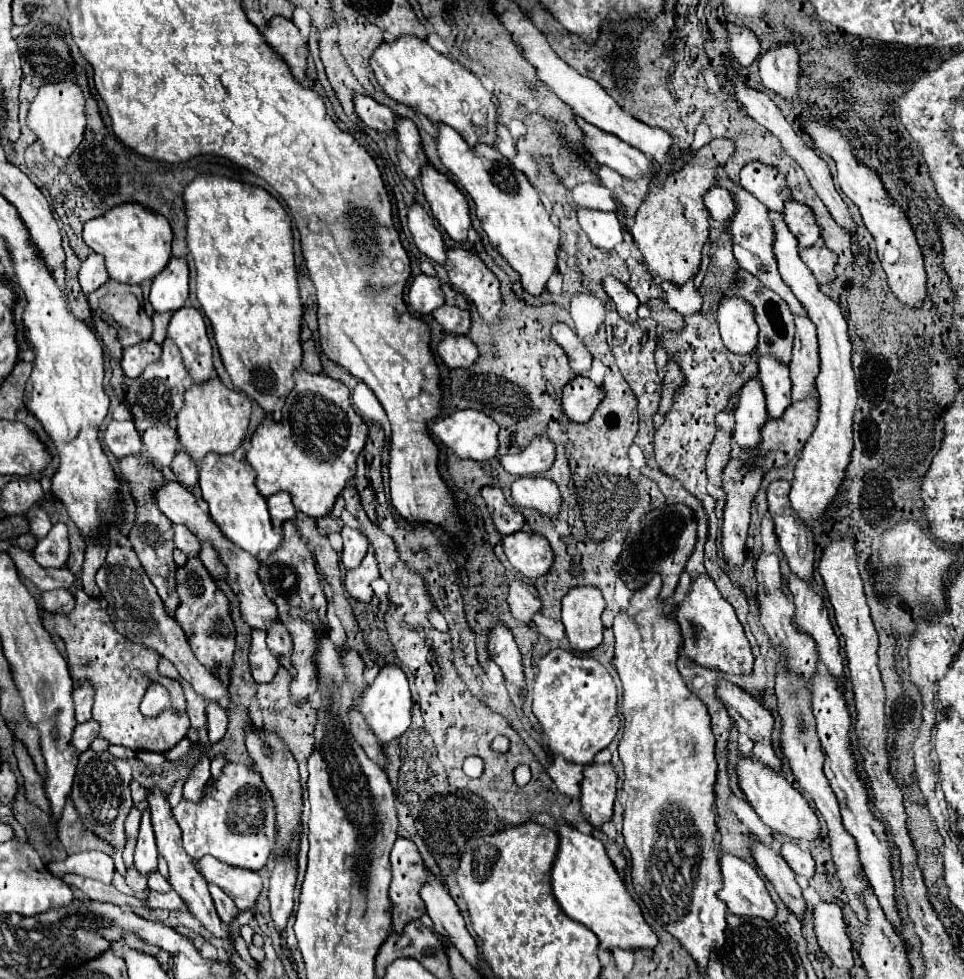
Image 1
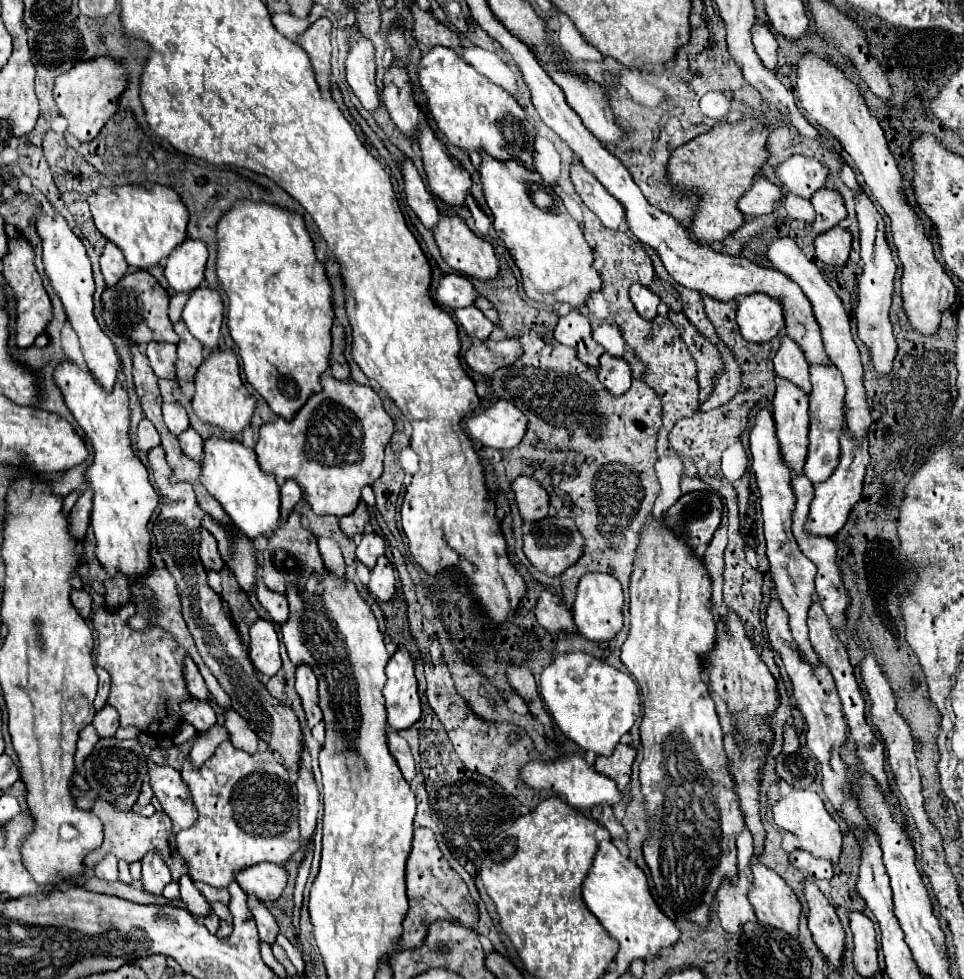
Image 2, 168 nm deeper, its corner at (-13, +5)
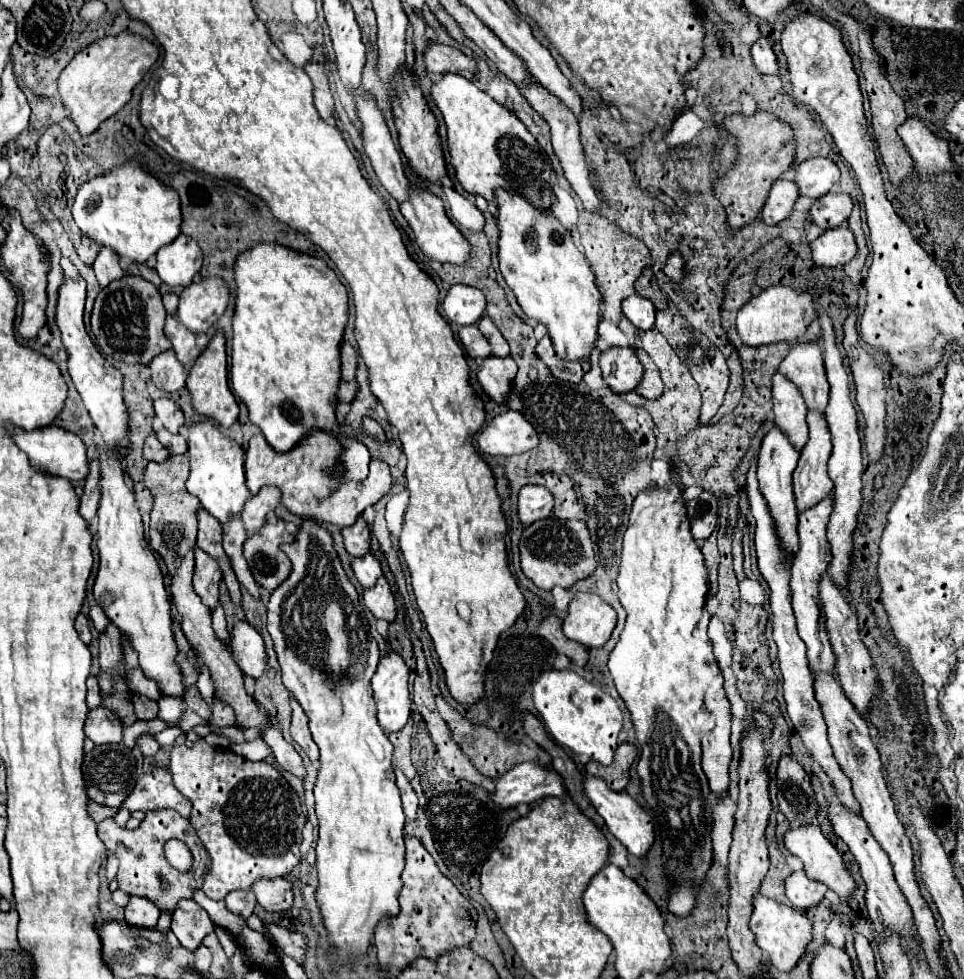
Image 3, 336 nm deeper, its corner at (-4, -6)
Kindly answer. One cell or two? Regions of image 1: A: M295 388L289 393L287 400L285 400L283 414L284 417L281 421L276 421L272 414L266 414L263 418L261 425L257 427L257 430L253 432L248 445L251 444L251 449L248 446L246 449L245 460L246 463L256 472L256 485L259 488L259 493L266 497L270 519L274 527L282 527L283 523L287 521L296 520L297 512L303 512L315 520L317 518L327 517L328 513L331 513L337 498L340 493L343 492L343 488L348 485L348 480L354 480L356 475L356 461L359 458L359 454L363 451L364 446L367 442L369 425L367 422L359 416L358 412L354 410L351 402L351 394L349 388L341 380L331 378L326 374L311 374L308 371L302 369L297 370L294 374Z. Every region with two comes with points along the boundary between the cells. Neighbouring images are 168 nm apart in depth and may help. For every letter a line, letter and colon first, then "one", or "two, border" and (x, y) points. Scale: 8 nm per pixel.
A: two, border (266, 497), (278, 490), (284, 490), (290, 495), (298, 511)

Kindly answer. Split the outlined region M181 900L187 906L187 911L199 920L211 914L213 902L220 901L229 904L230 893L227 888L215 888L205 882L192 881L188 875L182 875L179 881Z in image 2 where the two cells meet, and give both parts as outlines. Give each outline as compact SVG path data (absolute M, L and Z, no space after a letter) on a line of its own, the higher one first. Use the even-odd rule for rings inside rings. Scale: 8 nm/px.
M188 875L181 876L179 890L181 900L184 901L187 906L187 911L193 917L198 917L201 920L211 914L211 905L205 899L205 896L194 887L194 881Z
M194 881L194 887L205 896L205 899L210 905L216 901L220 901L227 905L229 904L230 893L227 888L215 888L215 886L209 886L201 881Z

